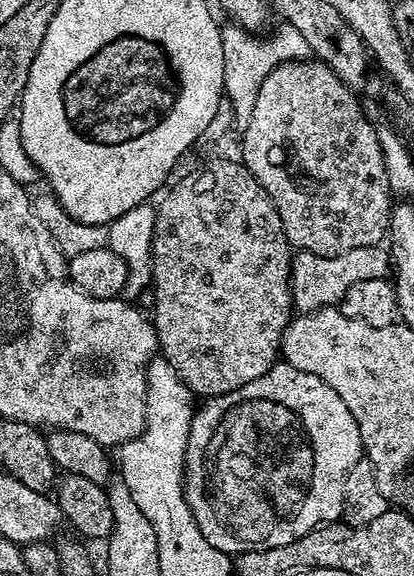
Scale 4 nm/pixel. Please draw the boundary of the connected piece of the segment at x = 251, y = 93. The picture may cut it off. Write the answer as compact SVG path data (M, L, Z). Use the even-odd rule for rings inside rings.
M238 24L226 25L221 31L223 40L223 76L225 77L224 95L231 98L234 104L234 116L241 124L248 123L259 95L260 85L271 71L281 62L304 59L310 53L309 45L295 27L281 24L270 38L256 38L256 33Z

